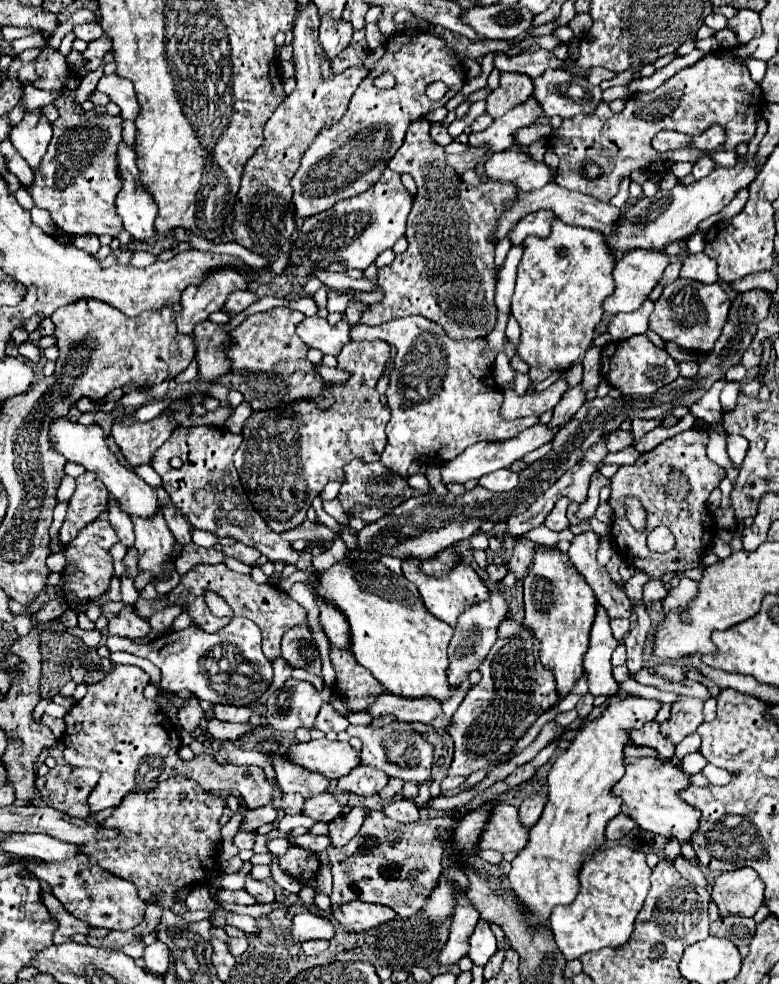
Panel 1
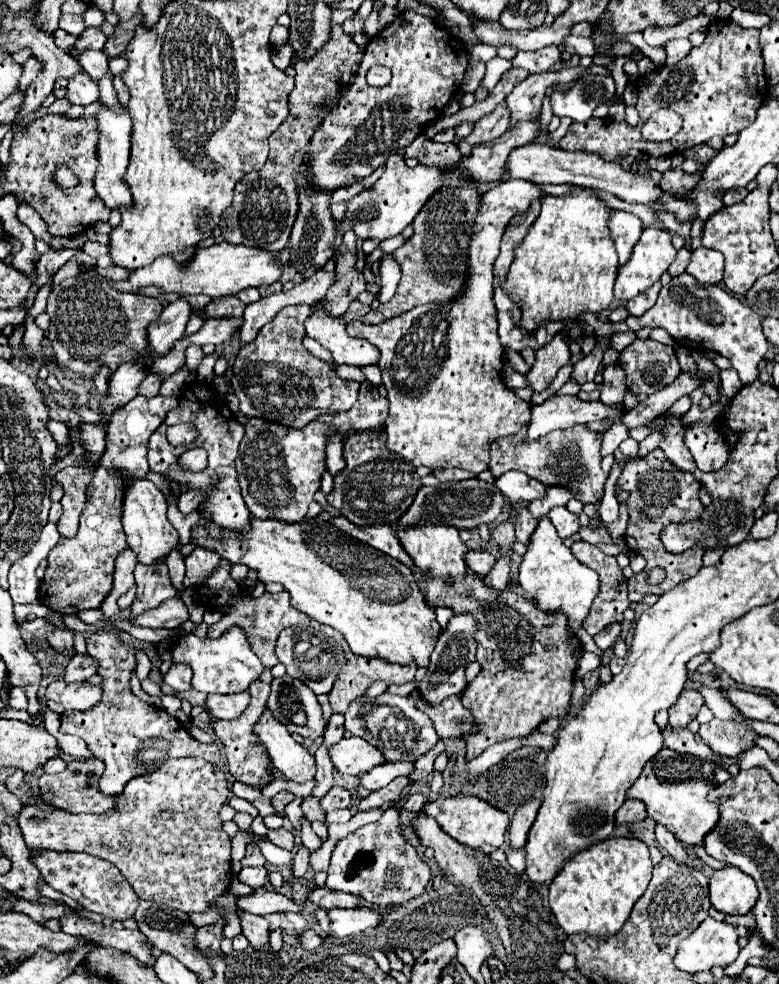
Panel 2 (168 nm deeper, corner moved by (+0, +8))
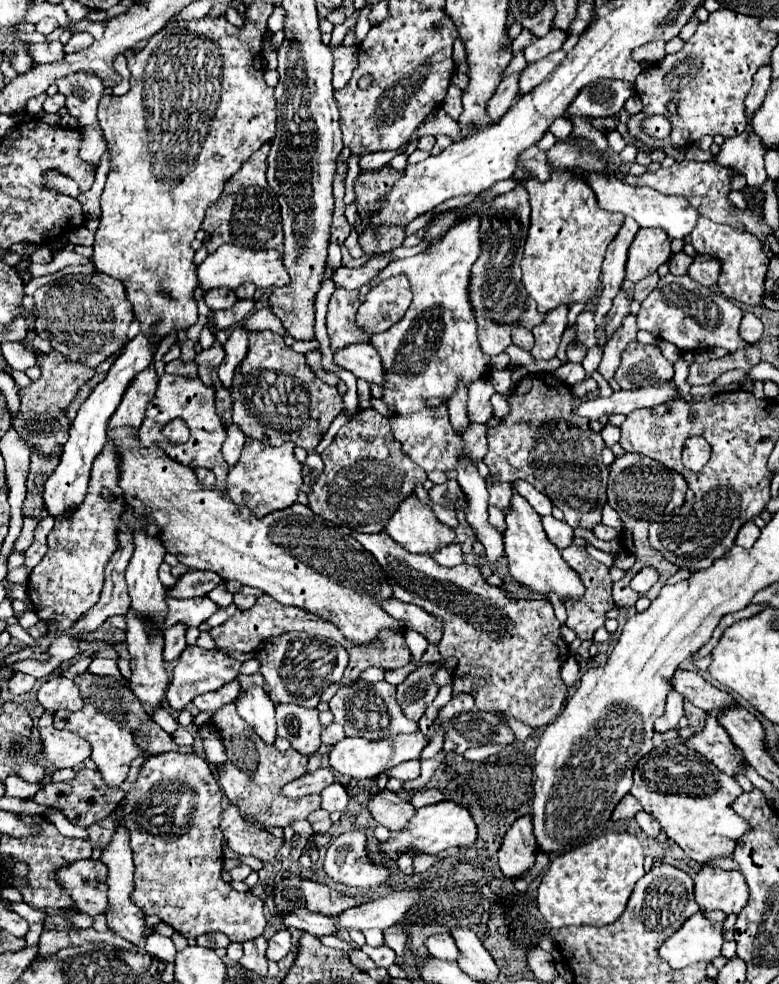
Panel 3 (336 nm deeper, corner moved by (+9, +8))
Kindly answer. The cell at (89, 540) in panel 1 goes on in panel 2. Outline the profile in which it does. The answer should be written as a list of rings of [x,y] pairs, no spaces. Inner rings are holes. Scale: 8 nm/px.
[[[143,394],[135,396],[135,400],[131,400],[129,404],[125,404],[125,408],[119,408],[113,418],[109,420],[107,426],[107,450],[105,456],[101,458],[99,466],[95,468],[95,476],[87,486],[87,506],[81,512],[79,518],[79,530],[73,538],[59,538],[59,544],[49,552],[49,566],[47,572],[43,576],[43,582],[39,586],[39,600],[41,604],[45,604],[47,608],[51,608],[53,612],[61,612],[63,616],[67,614],[75,614],[81,610],[91,610],[91,608],[99,608],[103,604],[103,600],[109,596],[111,588],[113,588],[113,570],[115,570],[115,558],[119,556],[121,550],[127,548],[125,542],[125,532],[121,526],[121,512],[123,512],[123,494],[127,488],[127,480],[131,478],[145,478],[149,472],[149,464],[147,464],[147,442],[149,436],[161,426],[161,422],[165,420],[165,414],[177,406],[177,396],[153,396],[147,398]]]

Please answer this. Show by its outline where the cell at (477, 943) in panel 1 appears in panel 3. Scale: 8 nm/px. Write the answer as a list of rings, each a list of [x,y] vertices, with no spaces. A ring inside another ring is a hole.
[[[434,934],[434,936],[430,936],[426,940],[426,948],[438,960],[456,962],[458,956],[460,956],[460,950],[458,950],[458,946],[456,946],[456,942],[452,940],[450,934]]]

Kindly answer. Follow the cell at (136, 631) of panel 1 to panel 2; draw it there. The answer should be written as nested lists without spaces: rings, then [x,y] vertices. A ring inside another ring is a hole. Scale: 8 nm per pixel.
[[[171,598],[171,600],[165,600],[159,608],[141,614],[135,620],[135,624],[147,626],[147,628],[179,628],[187,620],[189,620],[189,612],[183,600]]]

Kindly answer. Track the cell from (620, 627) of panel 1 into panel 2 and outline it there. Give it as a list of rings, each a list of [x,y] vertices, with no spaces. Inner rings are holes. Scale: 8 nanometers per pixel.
[[[611,624],[609,628],[603,628],[593,640],[595,640],[599,650],[607,650],[607,648],[611,648],[615,644],[619,634],[621,634],[621,624]]]

